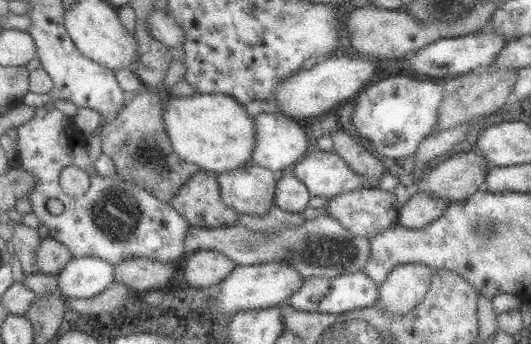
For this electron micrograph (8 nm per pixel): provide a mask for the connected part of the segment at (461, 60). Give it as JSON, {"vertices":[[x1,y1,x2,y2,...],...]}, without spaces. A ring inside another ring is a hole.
{"vertices":[[490,27,463,36,438,38,409,54,405,58,405,64,407,64,409,72,415,72,415,74,451,79,455,78,455,76,473,73,493,65,497,53,501,52,502,46,505,46,506,41,507,39,504,36,498,35]]}

